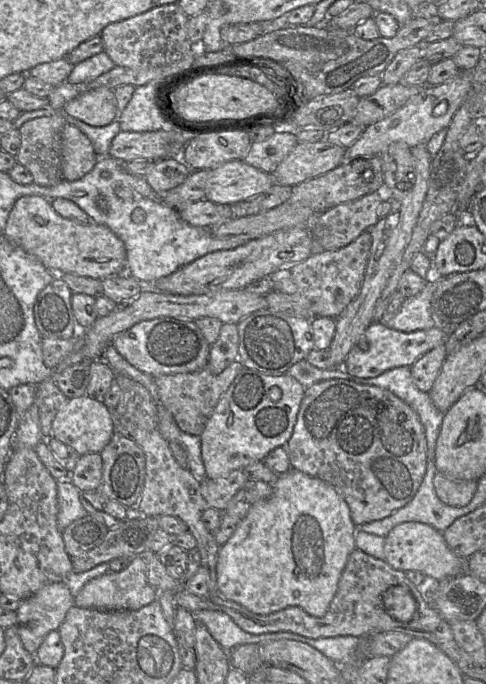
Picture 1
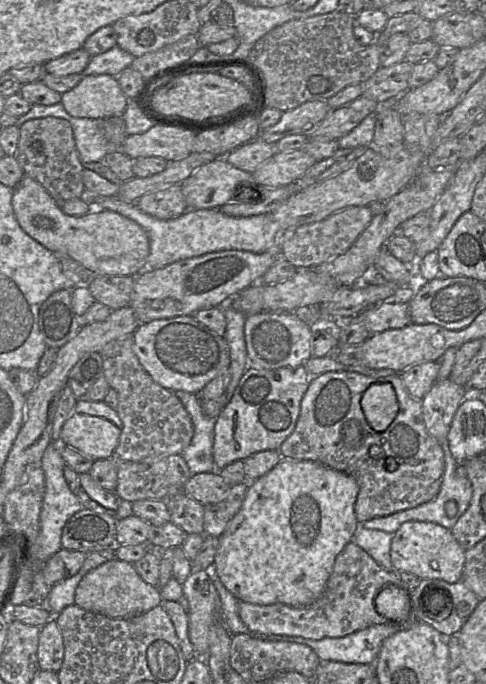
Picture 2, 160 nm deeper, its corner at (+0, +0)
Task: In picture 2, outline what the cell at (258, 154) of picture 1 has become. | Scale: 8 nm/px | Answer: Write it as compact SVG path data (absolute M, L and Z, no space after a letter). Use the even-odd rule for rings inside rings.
M254 139L232 150L224 158L236 168L253 173L262 163L276 153L276 143Z

